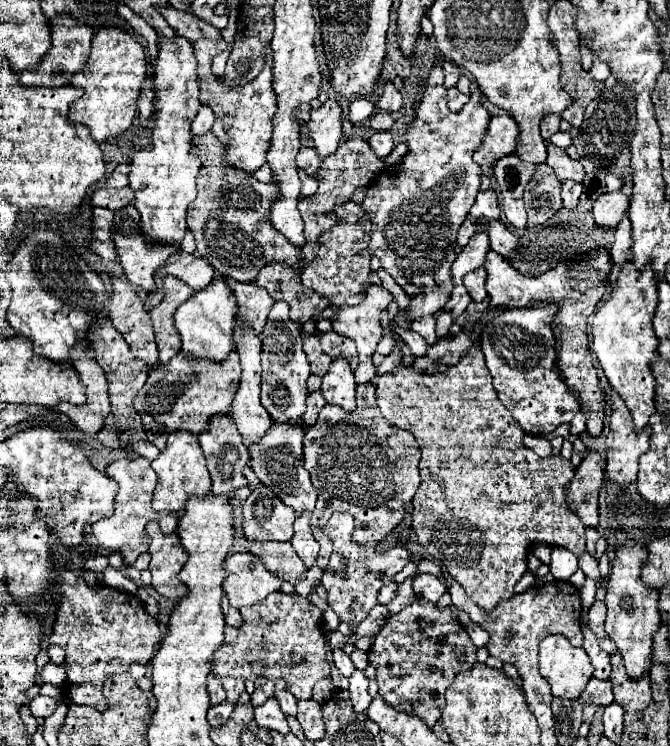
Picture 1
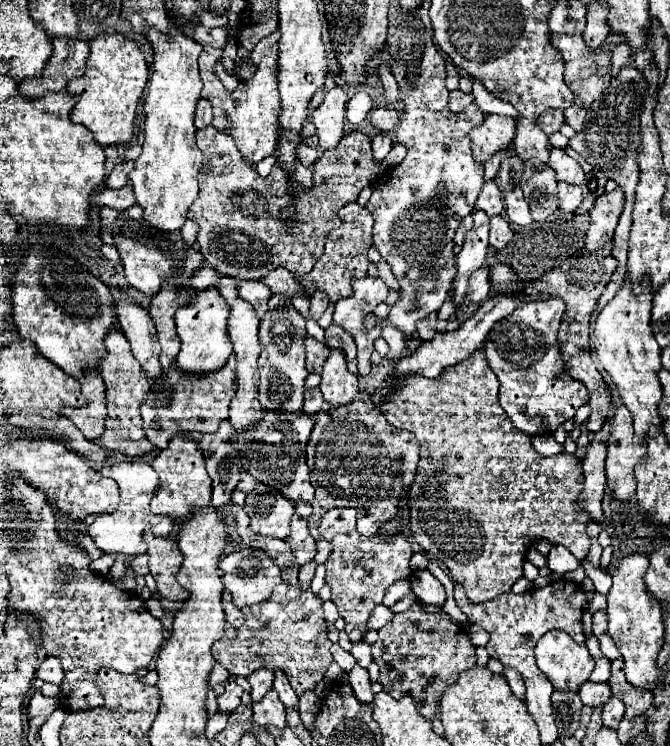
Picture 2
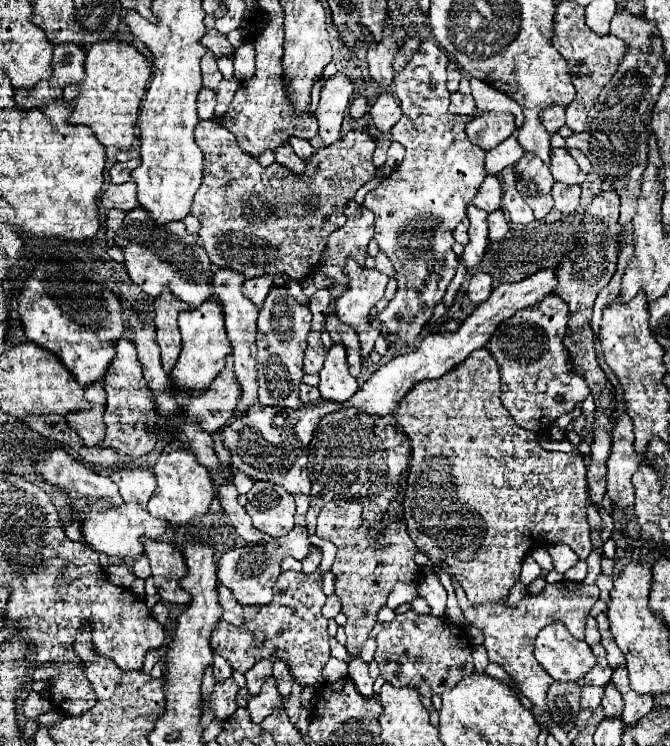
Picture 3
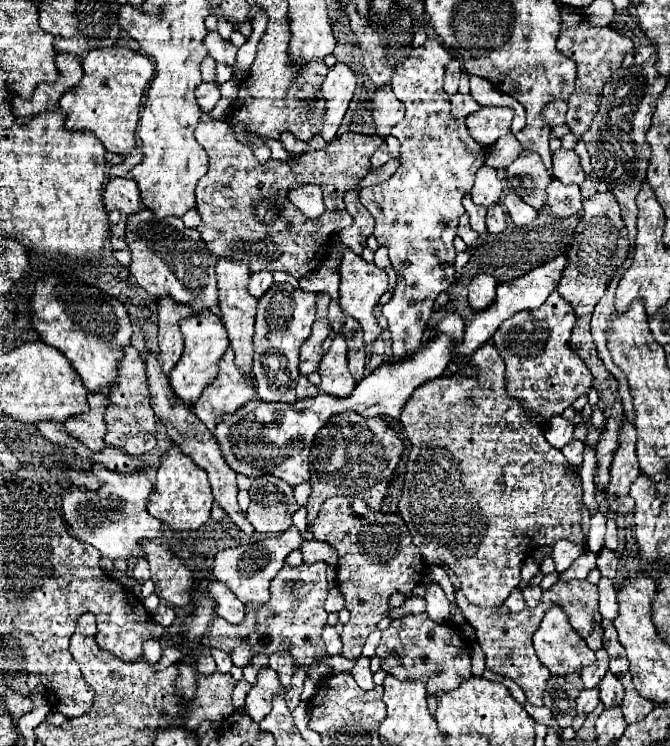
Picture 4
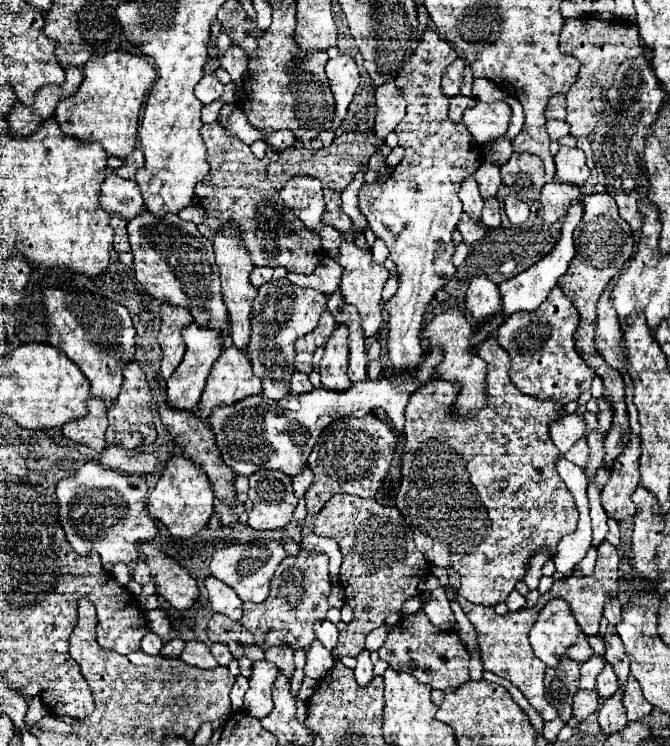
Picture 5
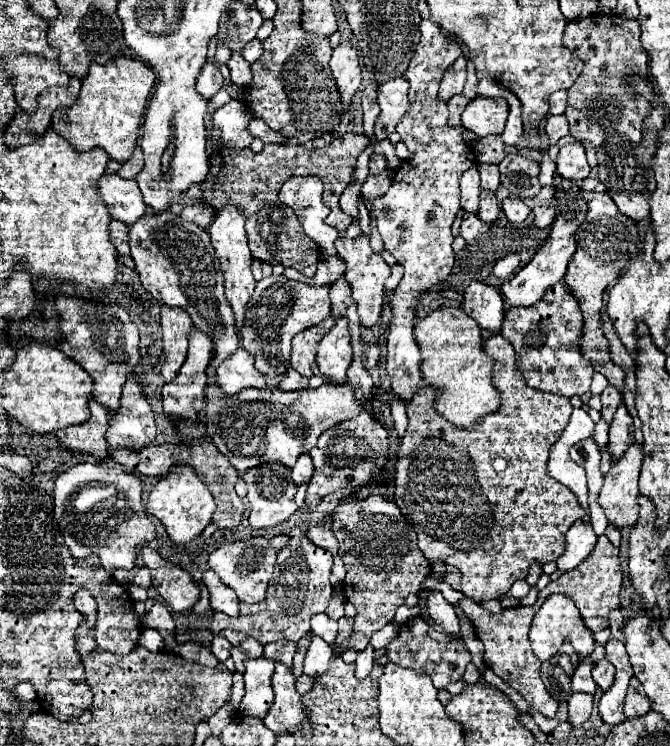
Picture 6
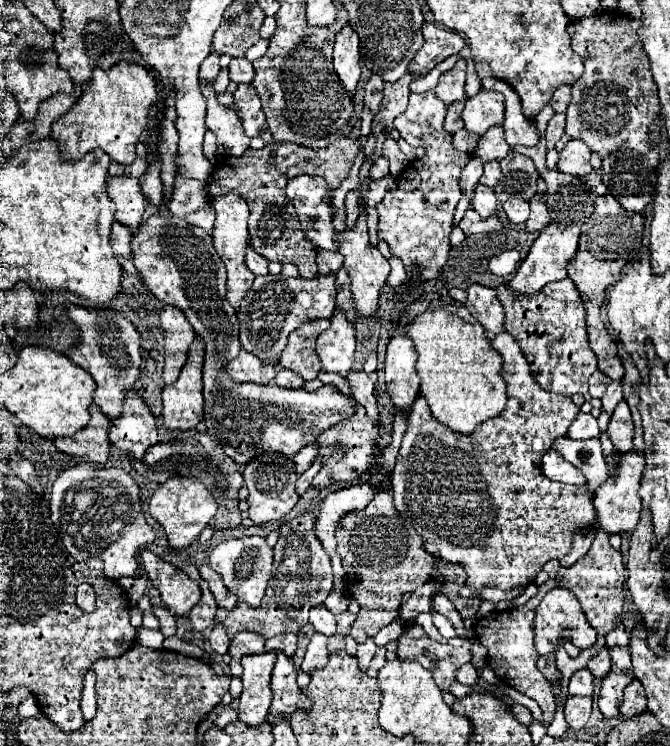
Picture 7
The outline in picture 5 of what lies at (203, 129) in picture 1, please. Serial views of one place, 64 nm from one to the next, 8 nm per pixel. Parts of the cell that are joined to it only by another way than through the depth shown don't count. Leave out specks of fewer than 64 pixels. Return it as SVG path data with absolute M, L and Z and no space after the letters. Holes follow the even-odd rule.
M206 74L196 86L196 98L206 106L206 104L212 104L214 100L218 100L222 96L222 90L224 90L224 86L216 78L216 74Z

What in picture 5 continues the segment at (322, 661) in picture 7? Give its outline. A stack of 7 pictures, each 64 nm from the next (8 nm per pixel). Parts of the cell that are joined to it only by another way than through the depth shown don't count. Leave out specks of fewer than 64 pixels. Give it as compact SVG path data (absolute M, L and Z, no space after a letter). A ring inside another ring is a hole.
M320 640L316 644L312 644L312 648L306 654L306 676L320 680L324 678L324 674L328 674L334 668L334 656L320 644Z

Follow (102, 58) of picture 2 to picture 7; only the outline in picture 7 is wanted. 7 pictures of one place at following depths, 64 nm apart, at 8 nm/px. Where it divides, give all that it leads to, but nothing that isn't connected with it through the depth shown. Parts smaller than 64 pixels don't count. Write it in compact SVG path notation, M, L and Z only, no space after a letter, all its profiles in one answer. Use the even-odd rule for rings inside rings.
M120 60L110 70L94 68L90 84L80 100L52 124L52 136L60 144L64 158L80 158L96 148L104 150L118 164L134 162L134 148L150 124L150 104L158 98L154 76L140 64Z

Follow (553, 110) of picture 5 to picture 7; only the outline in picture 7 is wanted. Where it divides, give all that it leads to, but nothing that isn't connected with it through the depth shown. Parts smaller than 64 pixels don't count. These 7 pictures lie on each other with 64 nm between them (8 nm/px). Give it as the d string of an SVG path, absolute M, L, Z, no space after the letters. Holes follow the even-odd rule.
M560 86L552 100L550 100L550 106L554 108L554 112L566 112L566 106L568 106L568 100L570 100L570 86Z

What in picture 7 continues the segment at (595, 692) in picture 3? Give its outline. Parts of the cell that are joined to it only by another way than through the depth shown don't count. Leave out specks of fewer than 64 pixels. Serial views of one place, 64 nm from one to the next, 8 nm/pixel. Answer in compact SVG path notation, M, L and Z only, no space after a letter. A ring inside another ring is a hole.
M568 696L564 706L564 716L570 728L580 730L592 712L592 698L590 696Z

